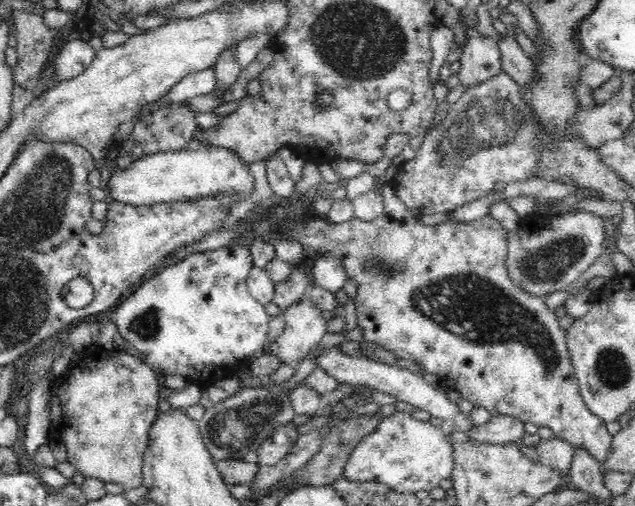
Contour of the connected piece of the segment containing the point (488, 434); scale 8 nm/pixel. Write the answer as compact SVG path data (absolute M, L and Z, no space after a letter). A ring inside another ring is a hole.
M495 416L467 434L474 444L518 443L526 436L525 425L515 416Z

